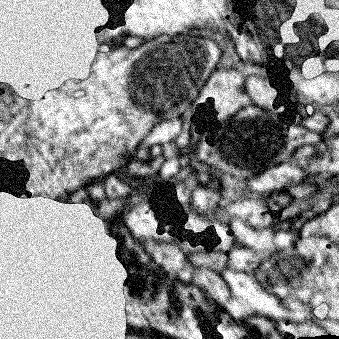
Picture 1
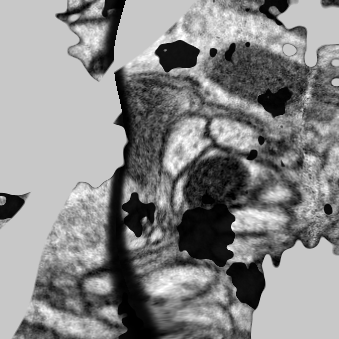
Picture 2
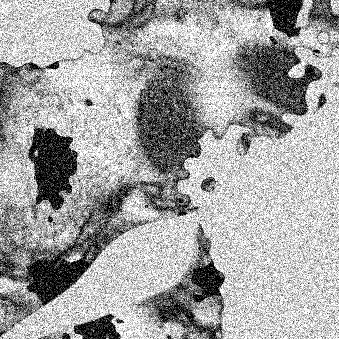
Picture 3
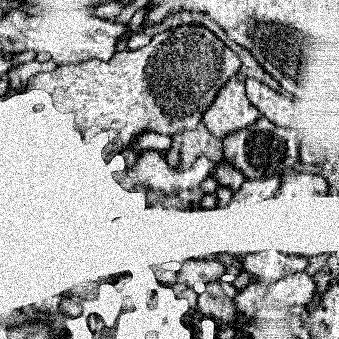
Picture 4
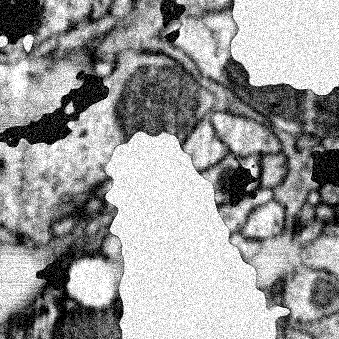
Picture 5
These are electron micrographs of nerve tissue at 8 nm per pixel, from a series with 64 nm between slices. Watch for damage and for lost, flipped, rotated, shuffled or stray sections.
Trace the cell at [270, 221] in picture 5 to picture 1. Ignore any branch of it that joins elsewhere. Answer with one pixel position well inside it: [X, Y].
[287, 175]

